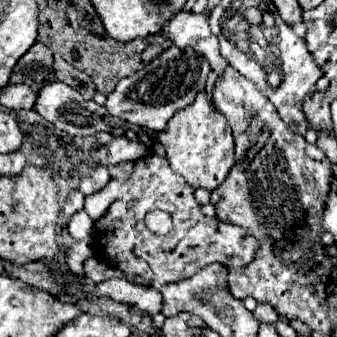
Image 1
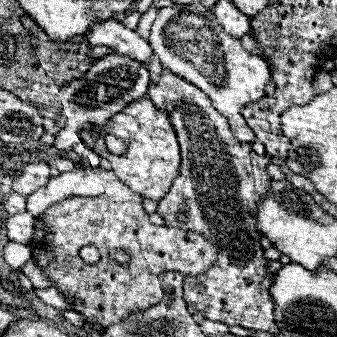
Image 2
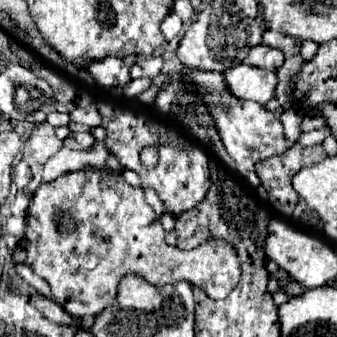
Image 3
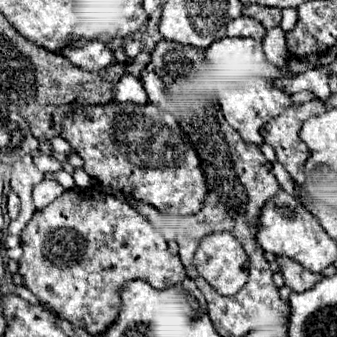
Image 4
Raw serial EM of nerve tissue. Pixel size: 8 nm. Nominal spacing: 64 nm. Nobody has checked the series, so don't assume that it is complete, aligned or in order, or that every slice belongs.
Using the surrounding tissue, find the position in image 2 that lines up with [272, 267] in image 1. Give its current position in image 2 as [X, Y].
[220, 275]

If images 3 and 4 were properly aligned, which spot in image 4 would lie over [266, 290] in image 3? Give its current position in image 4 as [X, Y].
[275, 281]

